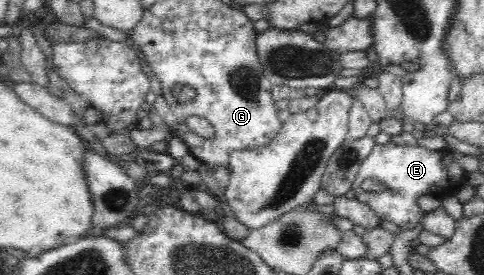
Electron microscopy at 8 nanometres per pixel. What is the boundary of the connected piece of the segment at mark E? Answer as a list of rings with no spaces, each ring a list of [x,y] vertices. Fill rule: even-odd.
[[[390,141],[386,145],[375,144],[370,156],[362,161],[357,177],[353,182],[352,192],[356,195],[355,200],[366,204],[381,221],[392,222],[404,229],[415,229],[419,226],[419,221],[423,216],[423,211],[417,204],[419,196],[431,194],[435,198],[445,198],[456,192],[456,184],[464,182],[467,178],[467,172],[460,167],[460,164],[452,157],[452,151],[448,149],[429,150],[423,146],[398,146]],[[372,179],[376,181],[378,189],[376,191],[364,191],[362,183],[365,180]]]

